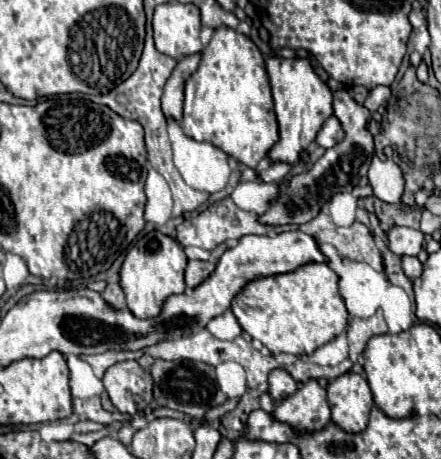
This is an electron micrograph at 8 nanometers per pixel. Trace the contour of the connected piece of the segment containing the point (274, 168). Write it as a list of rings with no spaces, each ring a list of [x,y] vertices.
[[[274,163],[274,165],[270,165],[268,169],[258,171],[258,177],[260,177],[264,183],[278,183],[278,181],[282,181],[288,173],[290,173],[290,165],[286,165],[286,163]]]

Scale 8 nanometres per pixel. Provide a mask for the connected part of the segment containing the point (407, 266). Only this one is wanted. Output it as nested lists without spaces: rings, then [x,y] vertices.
[[[404,257],[402,269],[410,279],[418,279],[422,275],[422,263],[418,261],[418,257]]]

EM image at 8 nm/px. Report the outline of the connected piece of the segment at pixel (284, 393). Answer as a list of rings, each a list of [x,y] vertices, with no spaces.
[[[274,369],[268,377],[268,385],[270,385],[268,393],[274,401],[284,401],[298,389],[298,383],[292,379],[292,375],[286,369]]]

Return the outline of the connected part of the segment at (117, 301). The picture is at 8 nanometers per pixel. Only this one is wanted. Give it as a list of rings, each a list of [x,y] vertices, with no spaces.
[[[118,283],[108,285],[108,287],[104,289],[104,293],[102,293],[102,299],[104,299],[112,309],[116,309],[116,311],[126,307],[126,303],[124,303],[124,291],[120,289]]]

